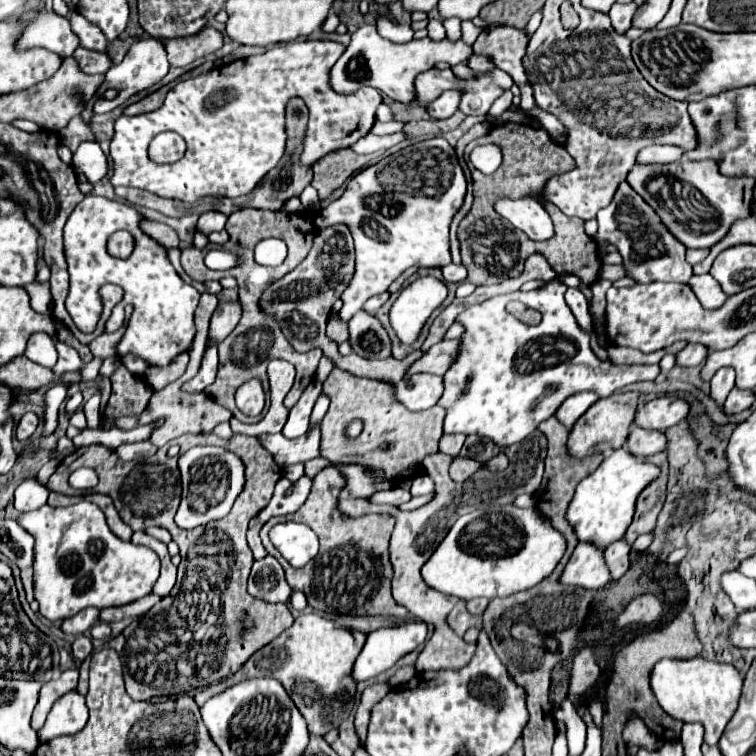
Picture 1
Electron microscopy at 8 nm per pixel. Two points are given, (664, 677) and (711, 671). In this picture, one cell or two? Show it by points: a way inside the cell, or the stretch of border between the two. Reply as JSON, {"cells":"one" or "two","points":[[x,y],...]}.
{"cells":"one","points":[[687,677]]}

